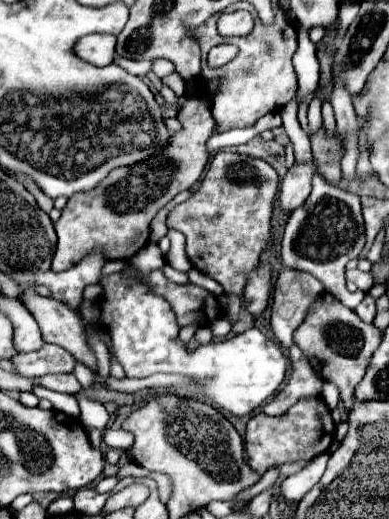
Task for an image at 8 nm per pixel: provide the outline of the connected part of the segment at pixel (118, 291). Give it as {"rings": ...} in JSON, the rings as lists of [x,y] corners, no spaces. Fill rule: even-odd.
{"rings":[[[148,243],[148,246],[142,248],[138,253],[131,257],[135,269],[139,272],[137,276],[125,276],[123,272],[119,274],[109,274],[105,276],[99,284],[103,286],[103,294],[99,300],[99,326],[107,330],[111,338],[111,350],[115,360],[123,366],[127,378],[147,378],[153,374],[181,374],[193,382],[193,394],[201,396],[201,400],[209,400],[215,408],[223,408],[225,412],[233,416],[245,416],[251,414],[257,406],[261,406],[283,382],[285,378],[285,368],[287,368],[287,358],[283,356],[281,348],[273,344],[269,338],[263,336],[259,328],[249,328],[243,334],[237,334],[229,338],[229,342],[209,342],[205,346],[197,346],[193,352],[187,350],[187,346],[179,340],[179,324],[177,316],[171,310],[171,304],[163,298],[157,296],[151,286],[145,282],[145,276],[149,276],[151,271],[161,269],[165,264],[165,258],[159,250],[157,244]]]}

